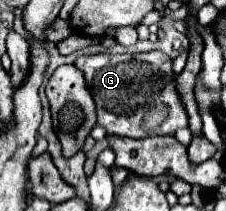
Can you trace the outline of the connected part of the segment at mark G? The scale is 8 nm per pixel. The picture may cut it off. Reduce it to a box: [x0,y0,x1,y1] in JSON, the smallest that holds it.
[73,51,187,139]

